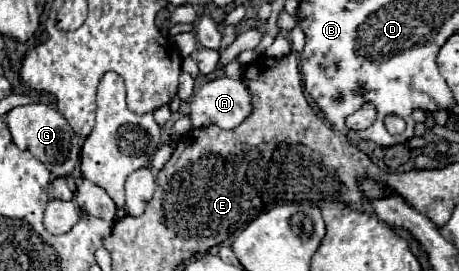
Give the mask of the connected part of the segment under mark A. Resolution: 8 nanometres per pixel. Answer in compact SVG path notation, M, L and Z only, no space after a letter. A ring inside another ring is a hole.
M218 77L204 83L190 101L190 121L194 129L216 125L220 129L236 129L252 113L252 95L242 79Z

